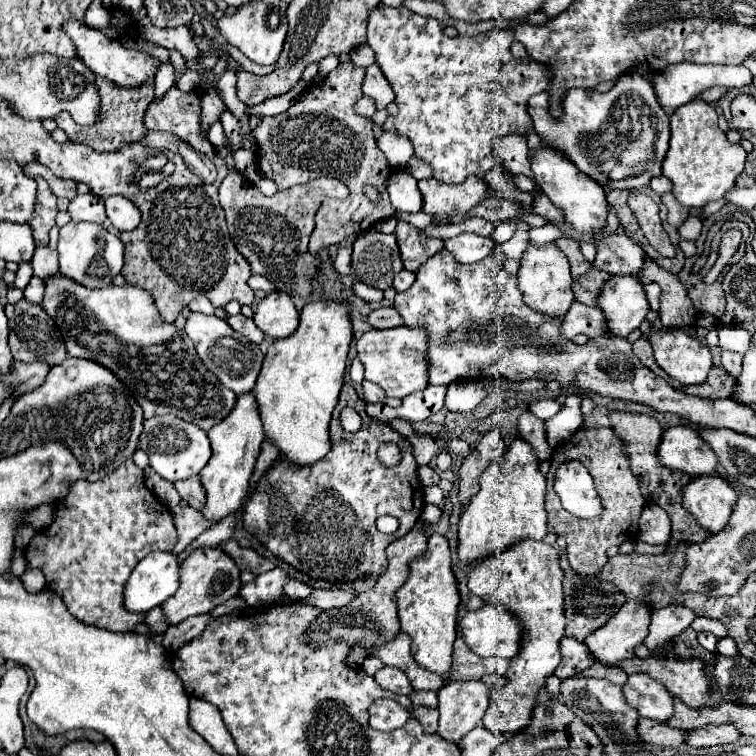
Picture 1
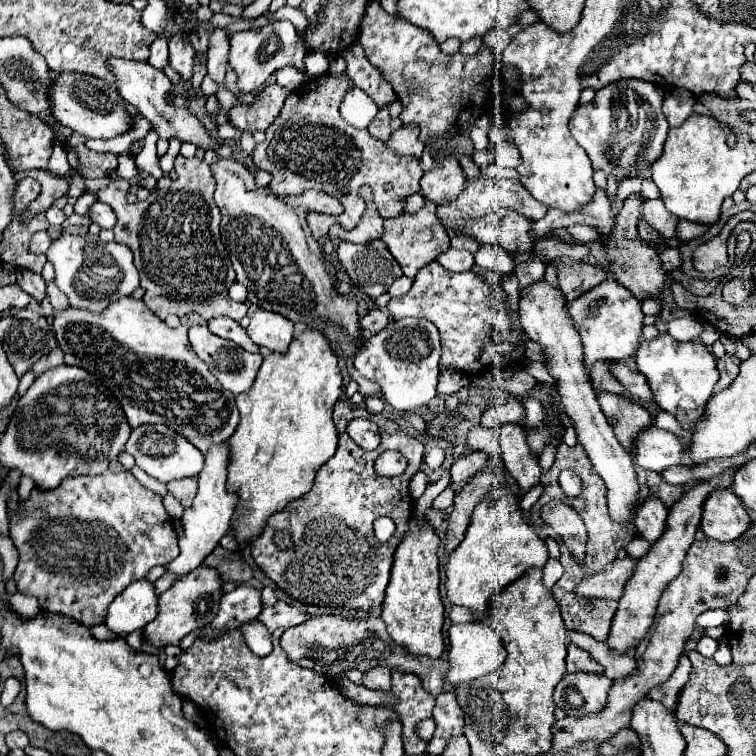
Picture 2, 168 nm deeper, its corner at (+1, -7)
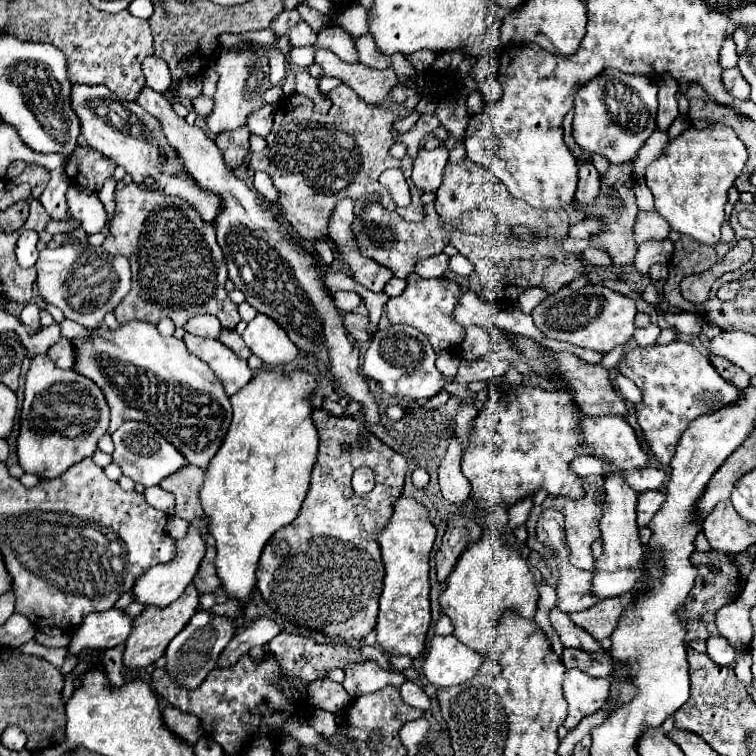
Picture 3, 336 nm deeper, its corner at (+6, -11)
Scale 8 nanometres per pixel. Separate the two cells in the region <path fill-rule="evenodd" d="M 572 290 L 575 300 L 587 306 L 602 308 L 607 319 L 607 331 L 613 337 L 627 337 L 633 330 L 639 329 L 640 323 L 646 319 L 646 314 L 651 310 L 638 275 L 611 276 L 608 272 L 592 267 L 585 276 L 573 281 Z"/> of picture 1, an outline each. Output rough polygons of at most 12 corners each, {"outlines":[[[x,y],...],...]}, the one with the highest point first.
{"outlines":[[[592,267],[573,281],[575,300],[599,306],[608,272]],[[615,275],[599,296],[613,337],[651,309],[638,275]]]}

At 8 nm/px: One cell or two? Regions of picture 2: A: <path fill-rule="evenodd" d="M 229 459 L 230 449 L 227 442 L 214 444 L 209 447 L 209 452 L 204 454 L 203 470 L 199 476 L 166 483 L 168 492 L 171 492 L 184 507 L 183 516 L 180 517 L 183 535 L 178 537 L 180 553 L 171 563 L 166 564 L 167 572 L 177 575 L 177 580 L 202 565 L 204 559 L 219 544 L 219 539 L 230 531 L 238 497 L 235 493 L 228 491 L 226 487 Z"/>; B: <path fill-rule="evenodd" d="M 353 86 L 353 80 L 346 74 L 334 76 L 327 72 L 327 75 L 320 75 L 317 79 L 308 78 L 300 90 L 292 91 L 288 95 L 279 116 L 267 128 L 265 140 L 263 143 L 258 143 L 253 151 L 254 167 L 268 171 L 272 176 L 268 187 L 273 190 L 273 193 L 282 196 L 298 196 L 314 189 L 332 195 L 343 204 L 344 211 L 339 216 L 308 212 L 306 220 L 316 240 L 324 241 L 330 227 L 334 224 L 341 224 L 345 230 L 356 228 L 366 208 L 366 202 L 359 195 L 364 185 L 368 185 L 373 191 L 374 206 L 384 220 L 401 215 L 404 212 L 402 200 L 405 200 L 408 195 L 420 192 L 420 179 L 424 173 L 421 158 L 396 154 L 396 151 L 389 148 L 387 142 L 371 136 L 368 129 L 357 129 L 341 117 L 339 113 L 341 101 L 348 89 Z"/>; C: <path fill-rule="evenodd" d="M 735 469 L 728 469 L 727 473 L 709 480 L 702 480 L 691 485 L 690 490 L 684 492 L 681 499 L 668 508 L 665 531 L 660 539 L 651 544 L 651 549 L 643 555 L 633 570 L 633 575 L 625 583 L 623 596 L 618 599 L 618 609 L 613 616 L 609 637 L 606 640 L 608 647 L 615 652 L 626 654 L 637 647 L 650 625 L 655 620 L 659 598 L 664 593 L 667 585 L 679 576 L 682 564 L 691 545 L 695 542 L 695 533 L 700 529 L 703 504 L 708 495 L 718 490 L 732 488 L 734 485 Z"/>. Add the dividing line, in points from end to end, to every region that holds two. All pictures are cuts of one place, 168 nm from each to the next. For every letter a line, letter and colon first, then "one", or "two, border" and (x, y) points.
A: two, border (198, 476), (194, 499), (189, 507), (184, 508)
B: one
C: one

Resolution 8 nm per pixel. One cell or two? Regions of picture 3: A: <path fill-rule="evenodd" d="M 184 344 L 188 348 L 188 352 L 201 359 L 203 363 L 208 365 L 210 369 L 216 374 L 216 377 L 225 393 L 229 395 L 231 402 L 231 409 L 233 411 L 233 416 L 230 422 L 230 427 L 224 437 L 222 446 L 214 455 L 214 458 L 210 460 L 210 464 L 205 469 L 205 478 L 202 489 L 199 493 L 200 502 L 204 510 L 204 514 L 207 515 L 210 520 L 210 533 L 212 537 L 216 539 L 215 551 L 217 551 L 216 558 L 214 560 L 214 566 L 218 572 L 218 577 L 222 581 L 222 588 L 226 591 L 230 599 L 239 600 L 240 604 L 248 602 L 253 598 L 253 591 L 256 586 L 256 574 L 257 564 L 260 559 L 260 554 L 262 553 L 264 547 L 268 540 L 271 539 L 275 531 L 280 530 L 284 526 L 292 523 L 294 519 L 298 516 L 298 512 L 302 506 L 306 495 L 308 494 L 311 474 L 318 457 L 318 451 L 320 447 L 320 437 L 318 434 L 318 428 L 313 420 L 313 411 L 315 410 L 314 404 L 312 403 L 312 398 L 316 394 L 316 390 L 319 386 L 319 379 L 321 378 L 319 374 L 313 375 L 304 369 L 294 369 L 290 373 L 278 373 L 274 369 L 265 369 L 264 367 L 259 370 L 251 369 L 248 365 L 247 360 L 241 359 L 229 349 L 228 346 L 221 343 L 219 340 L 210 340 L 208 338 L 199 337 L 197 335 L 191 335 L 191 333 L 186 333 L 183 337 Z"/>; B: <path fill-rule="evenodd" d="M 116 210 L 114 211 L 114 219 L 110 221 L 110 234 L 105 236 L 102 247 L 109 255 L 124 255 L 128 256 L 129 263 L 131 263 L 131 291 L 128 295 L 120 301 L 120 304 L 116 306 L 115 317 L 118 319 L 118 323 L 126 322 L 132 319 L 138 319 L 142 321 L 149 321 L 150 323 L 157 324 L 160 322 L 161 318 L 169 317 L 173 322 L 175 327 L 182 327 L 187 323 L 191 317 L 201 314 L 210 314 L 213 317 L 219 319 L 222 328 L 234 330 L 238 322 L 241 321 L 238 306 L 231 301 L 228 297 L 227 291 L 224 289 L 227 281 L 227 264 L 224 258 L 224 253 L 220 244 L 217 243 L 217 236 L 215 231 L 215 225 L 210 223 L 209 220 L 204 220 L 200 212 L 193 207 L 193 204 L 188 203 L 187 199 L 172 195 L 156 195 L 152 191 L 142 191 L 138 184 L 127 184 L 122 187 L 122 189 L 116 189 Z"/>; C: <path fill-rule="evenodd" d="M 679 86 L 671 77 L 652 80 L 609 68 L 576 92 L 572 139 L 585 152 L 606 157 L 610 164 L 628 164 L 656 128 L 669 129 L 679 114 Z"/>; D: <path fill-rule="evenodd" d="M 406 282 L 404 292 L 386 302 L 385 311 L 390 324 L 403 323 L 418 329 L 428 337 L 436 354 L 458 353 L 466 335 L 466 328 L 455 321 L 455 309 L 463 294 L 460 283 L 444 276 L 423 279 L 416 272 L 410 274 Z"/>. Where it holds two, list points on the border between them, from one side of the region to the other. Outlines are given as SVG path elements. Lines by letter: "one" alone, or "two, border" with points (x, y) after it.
A: two, border (255, 370), (251, 380), (242, 389), (229, 397)
B: one
C: two, border (657, 80), (655, 119), (657, 127)
D: one

